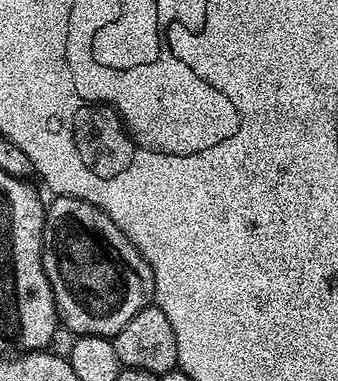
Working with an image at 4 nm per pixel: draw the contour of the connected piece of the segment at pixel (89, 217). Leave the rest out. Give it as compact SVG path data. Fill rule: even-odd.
M55 196L50 199L43 216L43 267L45 276L53 288L55 311L59 314L60 323L72 330L72 335L96 334L102 338L111 338L141 308L152 305L155 296L155 277L141 252L109 220L101 208L89 204L85 200Z

